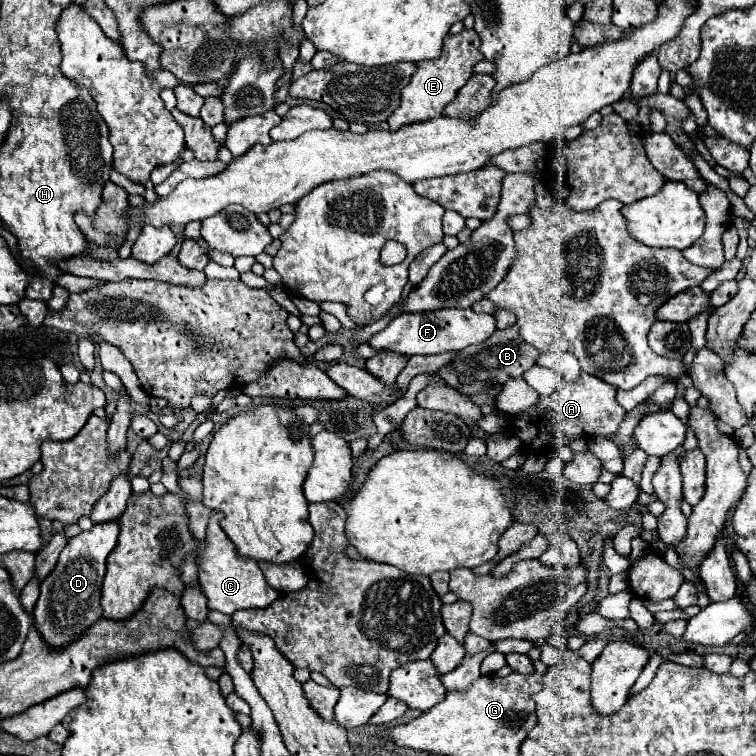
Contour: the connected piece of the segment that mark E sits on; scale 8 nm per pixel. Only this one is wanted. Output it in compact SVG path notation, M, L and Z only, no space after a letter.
M464 30L460 34L448 34L442 46L442 54L438 58L422 60L416 64L418 68L410 84L402 90L402 104L388 118L390 130L398 130L400 126L410 124L410 122L424 122L428 118L440 116L444 112L444 106L452 102L458 90L474 76L474 66L480 60L484 60L478 48L480 48L480 36L474 30Z

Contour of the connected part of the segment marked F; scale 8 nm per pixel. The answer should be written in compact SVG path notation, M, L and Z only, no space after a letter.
M440 308L432 312L404 312L396 316L382 332L378 332L370 344L376 350L394 350L400 354L440 354L458 352L470 344L480 344L496 332L496 320L492 314L478 314L472 308Z

